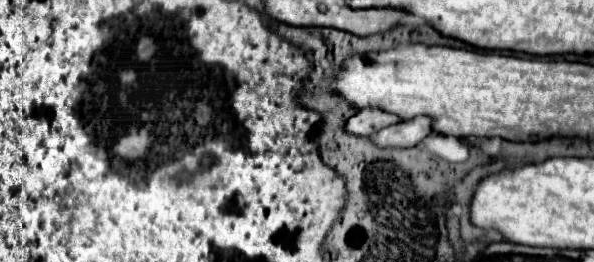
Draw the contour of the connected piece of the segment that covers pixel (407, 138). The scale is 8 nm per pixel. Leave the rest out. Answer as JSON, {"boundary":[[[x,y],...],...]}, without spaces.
{"boundary":[[[417,116],[407,122],[399,122],[393,126],[383,128],[375,136],[371,136],[371,142],[385,148],[411,148],[417,146],[425,136],[431,132],[431,118]]]}

